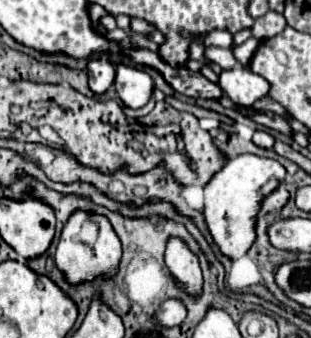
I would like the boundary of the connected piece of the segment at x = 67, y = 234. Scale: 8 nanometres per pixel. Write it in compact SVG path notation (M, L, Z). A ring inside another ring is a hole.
M74 210L72 216L68 218L68 222L62 228L60 234L60 242L56 246L56 266L66 274L68 282L78 284L84 280L94 280L96 276L114 276L114 270L118 270L118 262L122 256L122 248L120 248L120 238L116 236L110 220L106 216L98 216L94 212L88 210ZM88 220L100 220L100 234L96 234L96 242L94 244L86 244L82 240L78 240L84 222Z

